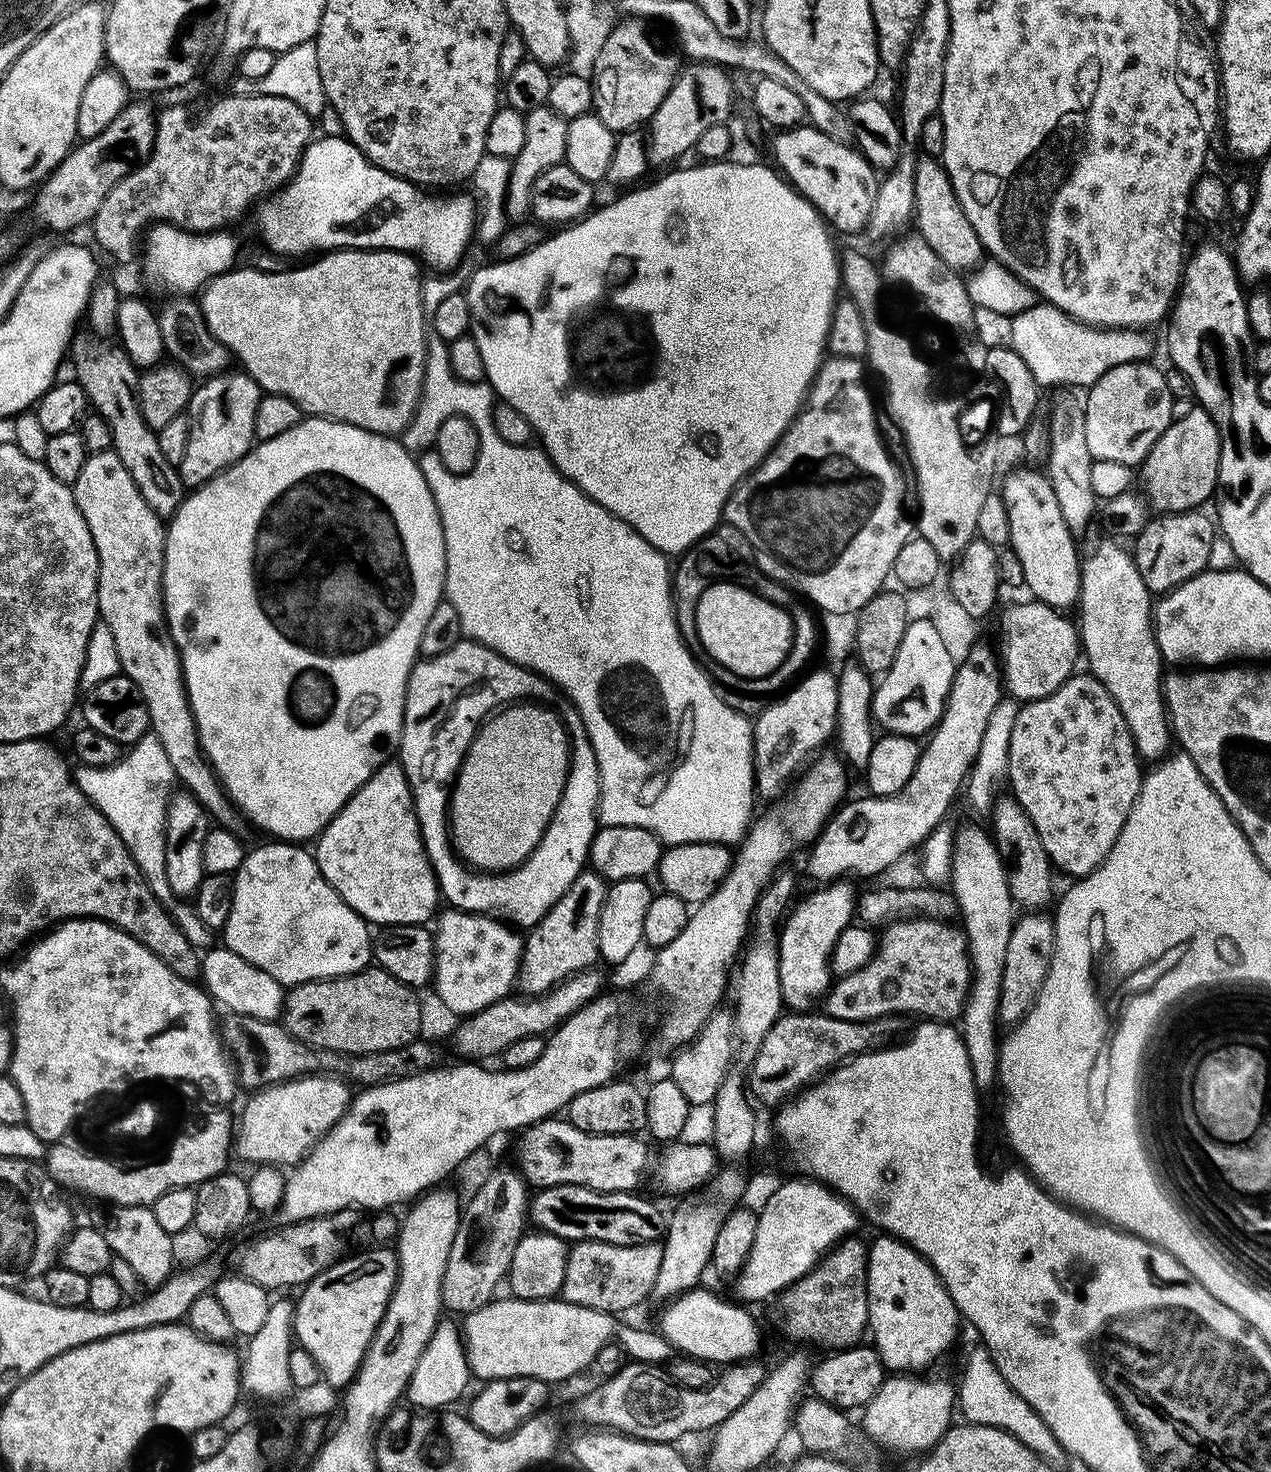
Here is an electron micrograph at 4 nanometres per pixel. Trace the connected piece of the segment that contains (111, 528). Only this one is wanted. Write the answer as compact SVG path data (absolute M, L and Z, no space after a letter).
M114 451L91 453L82 466L82 474L78 474L71 489L78 502L78 510L82 510L82 518L86 518L90 526L90 534L98 550L98 616L103 624L110 626L110 634L114 634L121 673L129 676L138 690L142 690L142 698L148 707L151 735L156 735L156 740L164 751L161 752L163 759L170 762L177 781L195 796L196 801L208 811L209 817L225 828L239 829L239 824L242 824L241 813L224 791L221 777L212 773L213 765L200 749L201 738L198 735L198 725L192 720L192 707L188 704L188 692L184 688L180 655L168 629L168 619L164 617L165 521L154 514L150 506L146 506L142 494L138 494L138 486L134 486L134 478L126 471L126 466L122 466L122 458L118 458Z

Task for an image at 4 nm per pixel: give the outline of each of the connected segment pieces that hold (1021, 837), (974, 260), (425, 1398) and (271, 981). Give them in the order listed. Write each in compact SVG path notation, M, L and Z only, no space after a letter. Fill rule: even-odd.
M1000 794L990 809L992 828L990 835L996 842L996 849L1004 863L1006 878L1010 886L1010 894L1017 905L1024 910L1044 910L1052 900L1052 859L1046 854L1046 846L1042 846L1042 838L1038 838L1038 830L1034 830L1034 822L1030 822L1030 814L1022 810L1022 806L1011 794Z
M921 155L915 166L914 176L915 210L914 224L917 233L928 246L947 265L957 271L964 272L977 267L984 256L984 251L974 226L970 225L961 203L954 193L953 183L943 163L933 156ZM968 268L967 270L965 270Z
M452 1318L441 1319L436 1325L434 1334L430 1334L430 1342L426 1342L426 1350L422 1350L422 1358L418 1358L418 1366L414 1366L414 1374L410 1374L406 1400L409 1400L407 1403L413 1409L447 1409L455 1405L452 1403L467 1390L468 1380L473 1379L472 1372L468 1369L468 1351L464 1348L461 1325L448 1319Z
M223 946L210 948L201 957L201 975L203 987L220 1005L224 1004L231 1013L240 1016L253 1017L256 1020L275 1020L283 1015L284 986L266 971L246 962L238 954L234 954Z

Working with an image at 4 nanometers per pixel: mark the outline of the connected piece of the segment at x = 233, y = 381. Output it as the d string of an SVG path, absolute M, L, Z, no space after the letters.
M225 370L207 377L192 389L192 397L186 409L190 417L190 434L186 442L186 454L178 465L185 489L191 490L214 479L216 475L236 464L254 447L254 414L262 389L243 370Z

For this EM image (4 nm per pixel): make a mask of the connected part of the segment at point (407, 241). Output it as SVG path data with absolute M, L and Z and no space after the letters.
M321 135L304 151L291 180L279 192L267 197L255 212L264 231L264 244L268 247L265 249L284 258L304 256L307 252L323 254L329 250L362 248L415 254L432 270L455 269L468 243L474 240L477 202L471 195L427 196L424 192L427 191L423 187L371 164L343 135Z

